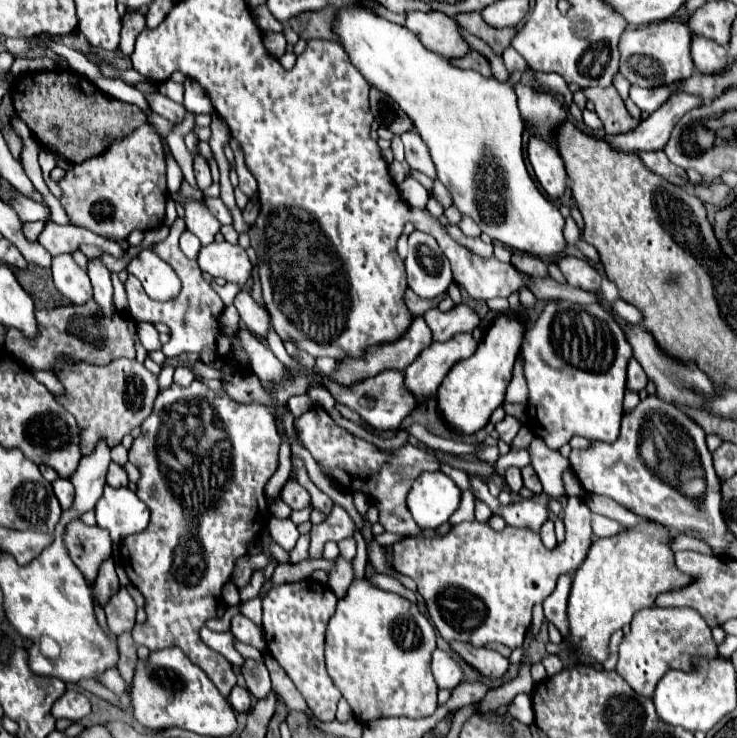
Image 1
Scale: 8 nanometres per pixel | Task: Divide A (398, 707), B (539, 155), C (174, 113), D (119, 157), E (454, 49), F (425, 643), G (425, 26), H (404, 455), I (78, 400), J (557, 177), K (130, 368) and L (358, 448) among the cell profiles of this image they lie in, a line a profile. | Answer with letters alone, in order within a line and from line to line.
A F
B J
C
D
E G
H L
I K

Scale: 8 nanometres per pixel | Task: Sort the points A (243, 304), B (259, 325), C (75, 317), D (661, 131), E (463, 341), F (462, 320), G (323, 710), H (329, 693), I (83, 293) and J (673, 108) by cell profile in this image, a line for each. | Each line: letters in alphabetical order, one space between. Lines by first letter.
A B
C
D J
E
F
G H
I

